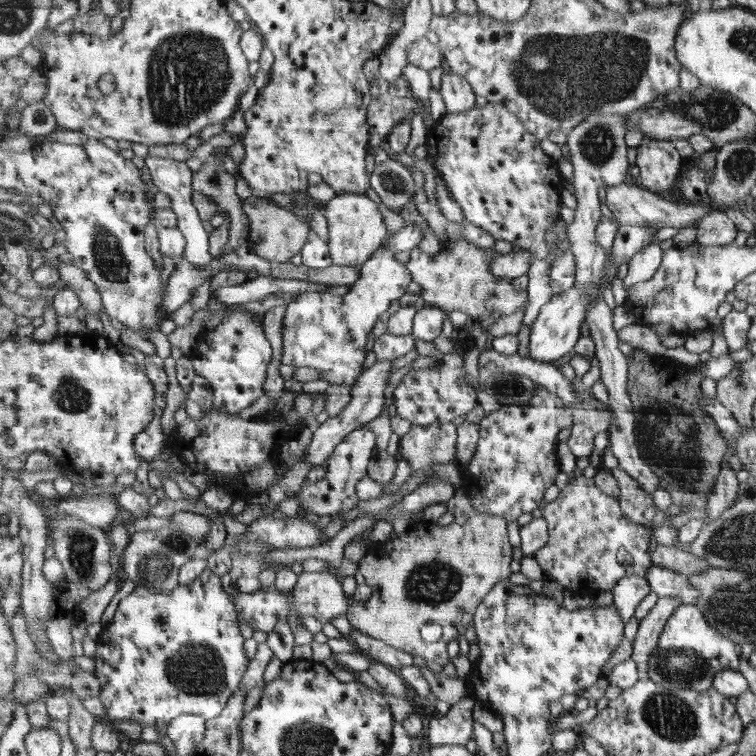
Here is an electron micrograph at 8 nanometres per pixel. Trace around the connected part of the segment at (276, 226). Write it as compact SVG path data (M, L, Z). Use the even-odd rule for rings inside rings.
M252 195L242 203L243 210L251 220L248 244L253 254L259 254L276 265L288 264L293 256L300 254L309 241L310 224L268 198L258 198Z

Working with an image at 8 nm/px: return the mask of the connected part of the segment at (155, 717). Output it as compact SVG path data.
M210 570L203 571L203 574L193 581L189 586L177 585L169 592L153 591L151 587L143 587L138 585L128 595L123 597L119 606L116 608L113 620L104 626L101 632L101 644L96 646L96 654L94 661L96 662L97 671L94 673L101 681L101 692L99 698L106 709L106 715L102 721L112 724L115 722L123 722L128 720L136 722L141 726L151 726L158 730L167 728L168 724L180 717L182 714L196 714L206 718L207 721L218 717L224 712L224 708L228 705L229 698L232 698L235 690L239 688L239 682L243 680L247 668L249 668L249 659L245 656L245 638L241 636L239 630L239 613L236 605L228 591L225 590L222 577L217 576L215 572Z

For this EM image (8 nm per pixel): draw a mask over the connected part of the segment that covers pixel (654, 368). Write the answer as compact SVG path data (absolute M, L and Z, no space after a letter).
M634 349L629 365L629 395L634 403L637 416L637 445L641 457L651 466L660 479L669 484L682 486L686 490L695 492L703 498L711 496L713 486L721 474L722 465L728 454L728 443L721 435L717 424L704 412L699 405L702 386L707 383L704 374L698 370L691 370L689 366L664 357L656 357L644 350Z

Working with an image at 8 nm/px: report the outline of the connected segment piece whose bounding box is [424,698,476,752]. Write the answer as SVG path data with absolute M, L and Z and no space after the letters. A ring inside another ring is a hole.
M467 698L450 707L449 713L429 720L427 733L429 746L425 747L424 752L441 744L467 744L475 730L473 721L475 705L473 700Z

